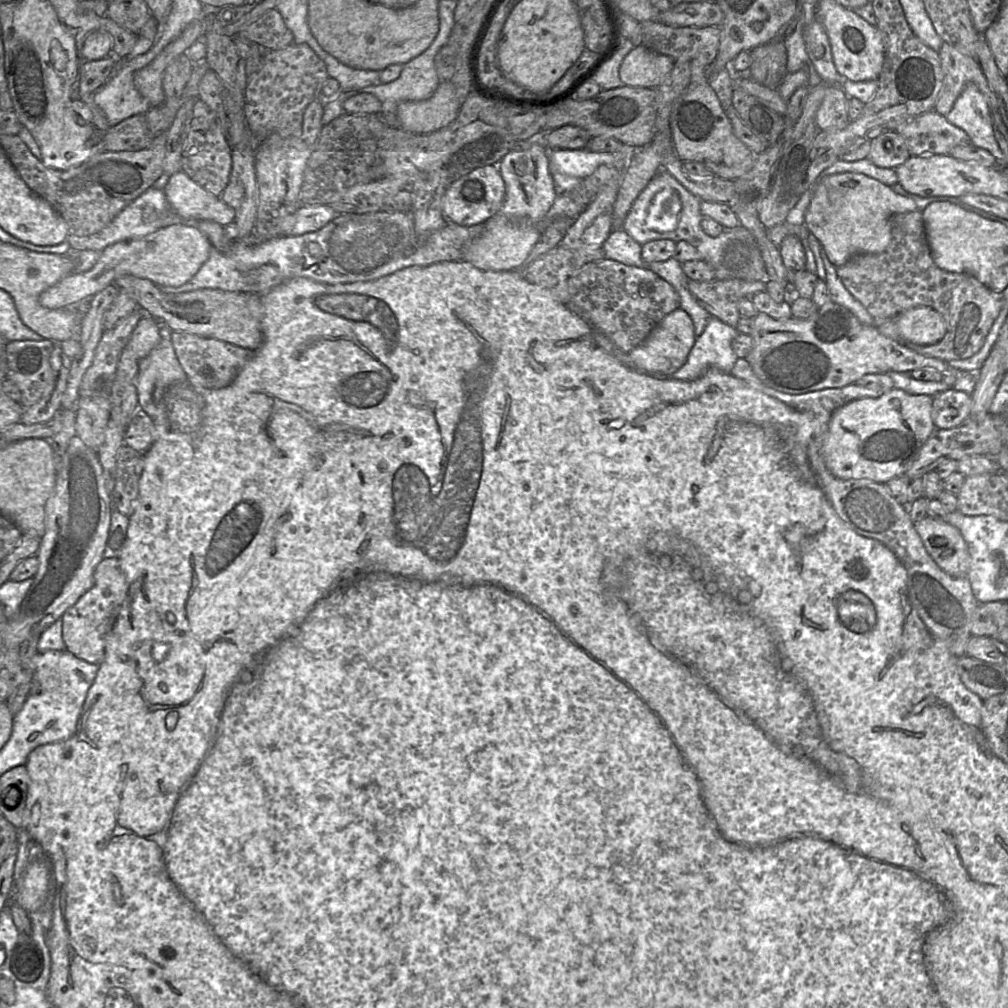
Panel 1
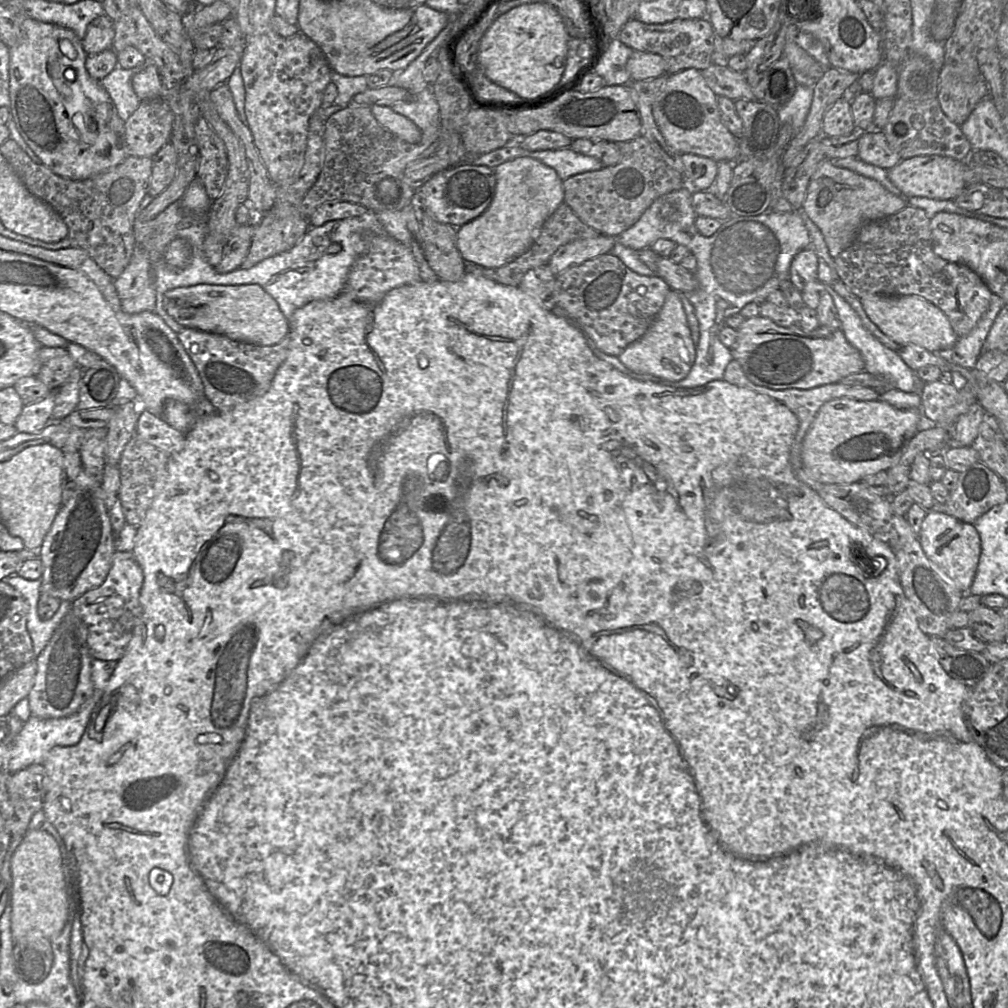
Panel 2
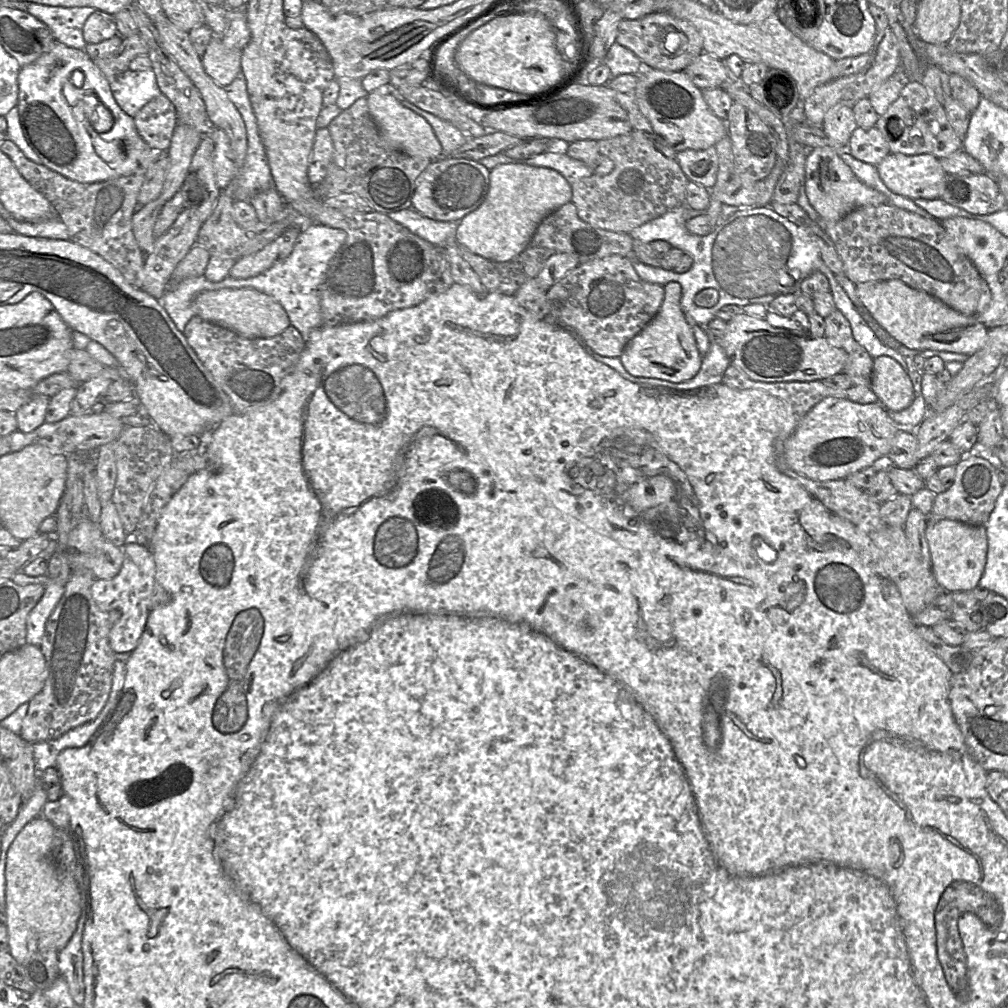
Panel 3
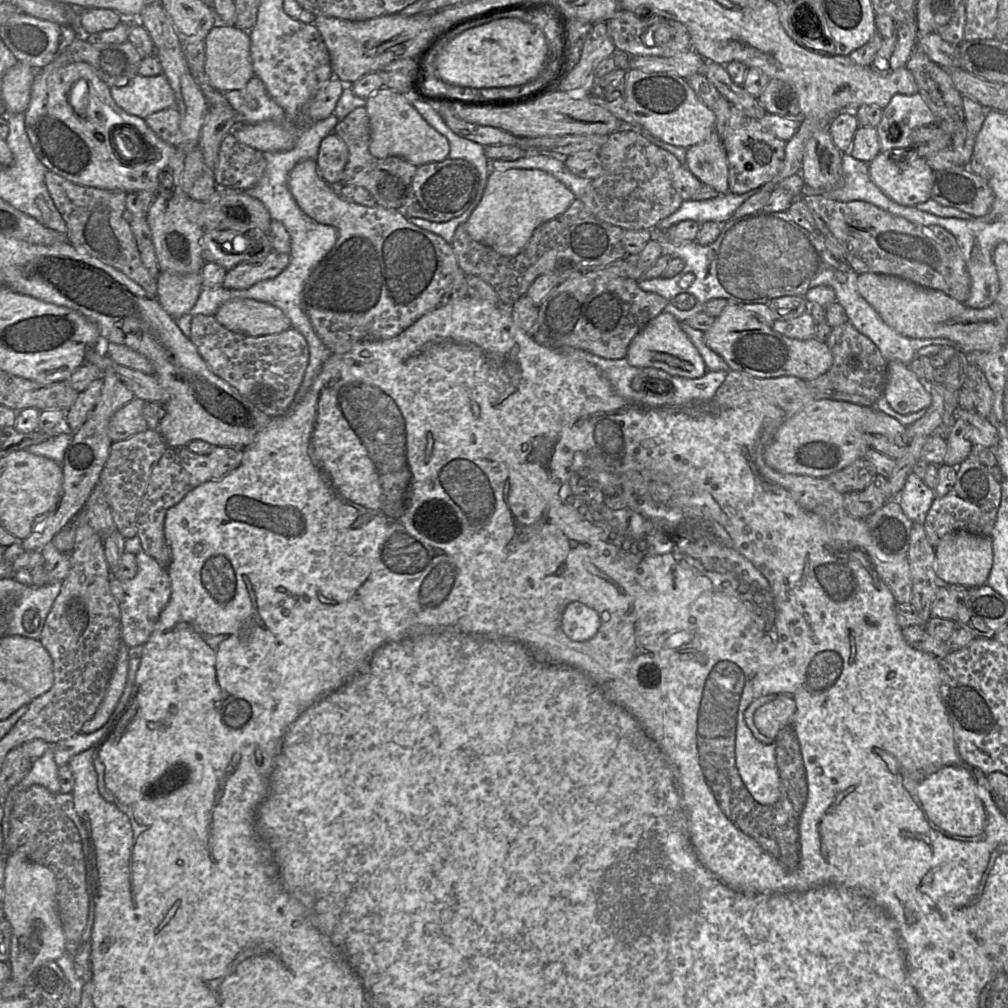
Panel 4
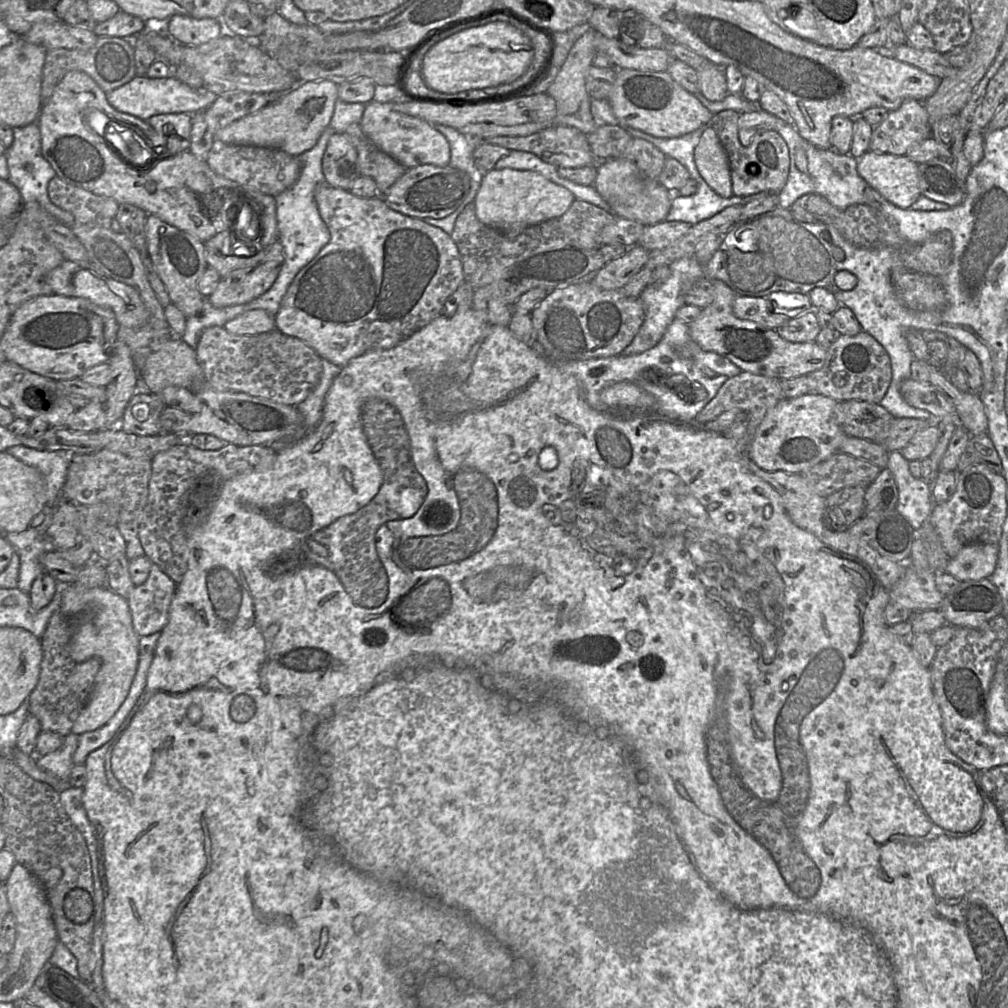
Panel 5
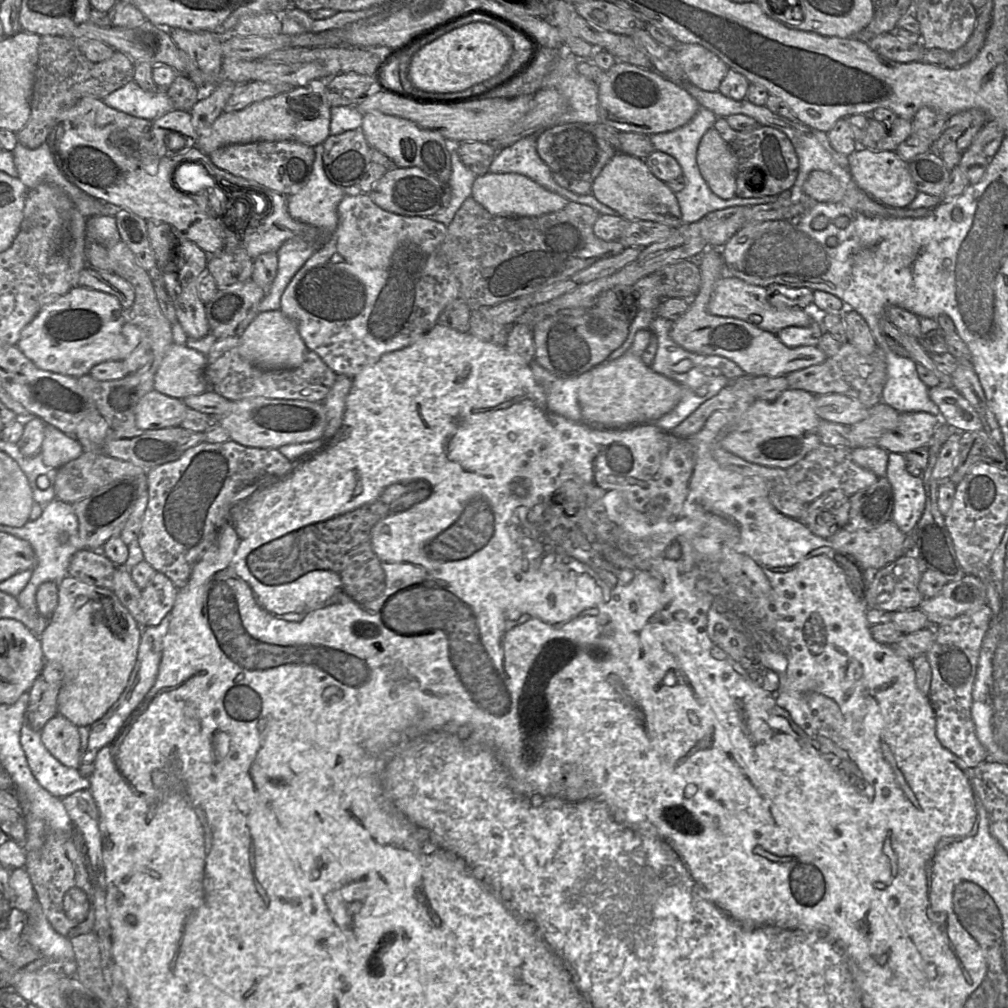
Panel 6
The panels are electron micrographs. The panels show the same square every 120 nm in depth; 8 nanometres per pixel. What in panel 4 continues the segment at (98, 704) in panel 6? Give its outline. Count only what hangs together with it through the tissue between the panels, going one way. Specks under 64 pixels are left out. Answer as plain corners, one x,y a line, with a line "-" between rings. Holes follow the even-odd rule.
120,638
120,650
106,688
105,696
94,716
82,725
81,733
89,734
100,729
114,712
127,682
129,669
128,649
129,647
126,646

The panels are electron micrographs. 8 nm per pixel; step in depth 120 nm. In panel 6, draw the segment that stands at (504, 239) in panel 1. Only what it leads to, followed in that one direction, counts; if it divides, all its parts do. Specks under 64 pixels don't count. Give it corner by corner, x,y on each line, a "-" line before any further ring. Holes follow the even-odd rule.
491,173
476,177
472,186
473,199
489,213
496,216
540,216
563,209
569,202
566,198
550,192
530,178
515,173

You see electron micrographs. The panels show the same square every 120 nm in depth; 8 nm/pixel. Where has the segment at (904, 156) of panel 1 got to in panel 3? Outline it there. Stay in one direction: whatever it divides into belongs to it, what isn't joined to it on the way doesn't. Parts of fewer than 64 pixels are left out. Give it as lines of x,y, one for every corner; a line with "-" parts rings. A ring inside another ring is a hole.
858,126
853,131
846,149
854,158
875,166
890,153
887,142
876,126

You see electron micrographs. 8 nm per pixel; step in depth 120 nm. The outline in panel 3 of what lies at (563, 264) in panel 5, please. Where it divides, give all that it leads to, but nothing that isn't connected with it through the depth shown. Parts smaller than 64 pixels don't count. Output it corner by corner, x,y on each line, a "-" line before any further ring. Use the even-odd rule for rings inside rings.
570,201
551,212
538,225
529,245
515,258
506,262
488,260
472,253
466,247
458,244
461,257
469,263
477,273
481,283
488,292
497,292
512,296
527,281
535,278
549,257
558,253
574,255
579,264
611,255
630,258
633,239
630,233
613,232
595,227
578,216
576,205

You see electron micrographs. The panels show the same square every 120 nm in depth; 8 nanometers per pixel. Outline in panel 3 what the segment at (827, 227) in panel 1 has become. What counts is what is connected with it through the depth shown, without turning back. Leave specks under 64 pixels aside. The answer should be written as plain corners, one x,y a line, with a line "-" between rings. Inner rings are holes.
831,147
809,149
805,163
805,193
821,220
838,221
856,208
889,204
888,198
865,185
840,157
840,151

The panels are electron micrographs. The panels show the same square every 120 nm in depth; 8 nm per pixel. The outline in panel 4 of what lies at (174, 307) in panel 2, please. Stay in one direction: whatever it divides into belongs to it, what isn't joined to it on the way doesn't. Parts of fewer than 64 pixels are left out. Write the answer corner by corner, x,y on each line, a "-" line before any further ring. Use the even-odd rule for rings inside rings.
236,298
223,303
214,317
228,330
245,336
277,334
291,328
291,322
282,310
248,298

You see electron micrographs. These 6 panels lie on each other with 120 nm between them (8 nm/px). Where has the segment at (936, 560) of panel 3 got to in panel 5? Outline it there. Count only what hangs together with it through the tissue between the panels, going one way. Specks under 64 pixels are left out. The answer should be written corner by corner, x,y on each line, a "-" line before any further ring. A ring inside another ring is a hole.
967,544
949,560
946,573
960,582
989,579
996,567
998,548
999,544

